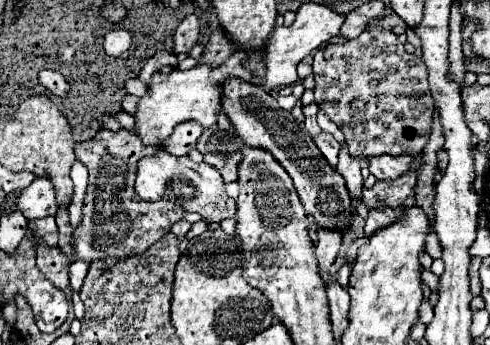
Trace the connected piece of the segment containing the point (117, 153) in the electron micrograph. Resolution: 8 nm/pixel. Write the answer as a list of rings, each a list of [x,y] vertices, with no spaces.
[[[101,128],[95,138],[75,144],[77,160],[89,170],[83,218],[73,232],[73,248],[79,260],[135,256],[153,246],[163,234],[169,232],[171,224],[181,220],[183,208],[179,208],[179,204],[171,204],[169,200],[145,202],[133,190],[137,160],[155,152],[157,148],[147,148],[139,140],[139,134],[125,128],[119,128],[117,132]]]

